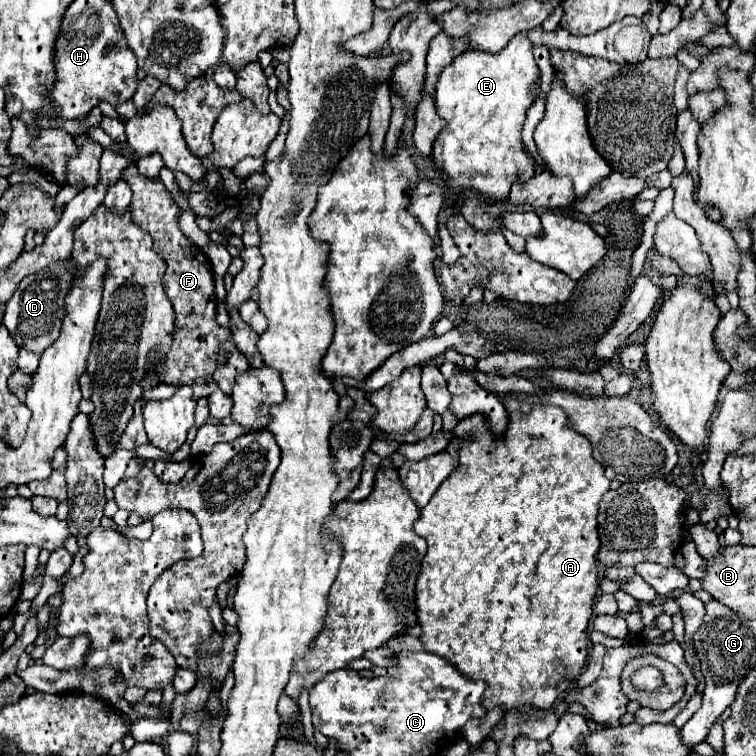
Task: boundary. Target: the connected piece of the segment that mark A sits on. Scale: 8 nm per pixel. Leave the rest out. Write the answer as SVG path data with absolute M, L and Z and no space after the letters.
M504 399L504 405L510 413L510 425L504 433L504 437L498 441L492 433L488 433L488 425L482 421L482 417L468 417L458 421L452 435L456 439L450 441L446 453L452 453L458 457L456 471L440 485L440 491L434 493L430 503L422 509L420 519L414 521L414 531L422 535L428 543L426 557L422 561L422 571L416 579L416 617L418 625L422 627L420 641L424 643L424 649L428 653L434 653L438 657L448 659L462 675L468 679L482 679L488 689L482 695L484 709L490 711L494 707L502 707L502 713L518 711L518 709L550 709L554 701L570 687L570 683L576 681L576 677L582 673L586 657L588 657L588 627L592 621L592 605L594 597L598 593L598 565L596 565L596 553L600 549L598 529L596 529L596 515L598 515L598 503L602 495L608 491L610 481L604 475L604 467L592 457L592 447L588 439L578 435L566 425L566 415L560 407L550 405L538 405L528 415L518 411L516 399Z

